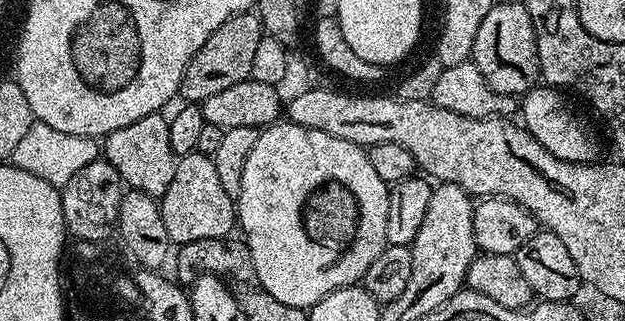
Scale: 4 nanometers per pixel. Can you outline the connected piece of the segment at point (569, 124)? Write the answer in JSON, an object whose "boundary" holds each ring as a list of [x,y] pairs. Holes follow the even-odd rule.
{"boundary":[[[538,84],[526,92],[519,102],[519,118],[526,130],[559,160],[568,162],[596,162],[602,157],[601,142],[589,122],[569,107],[566,95],[548,84]],[[562,94],[562,95],[561,95]],[[522,118],[522,119],[521,119]]]}

